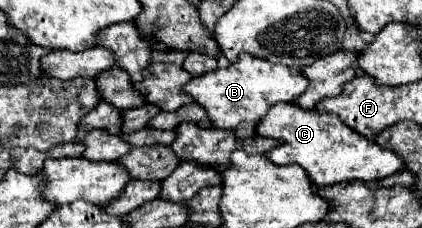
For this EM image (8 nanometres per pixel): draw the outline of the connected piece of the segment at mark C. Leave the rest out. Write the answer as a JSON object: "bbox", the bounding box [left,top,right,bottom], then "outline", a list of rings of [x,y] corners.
{"bbox":[257,104,403,186],"outline":[[[275,104],[269,114],[257,124],[257,134],[277,138],[283,144],[267,152],[275,164],[299,164],[317,186],[329,186],[349,180],[383,180],[403,170],[403,158],[389,148],[377,148],[375,140],[359,136],[347,128],[331,112],[315,112],[315,108],[299,108],[297,104]]]}

